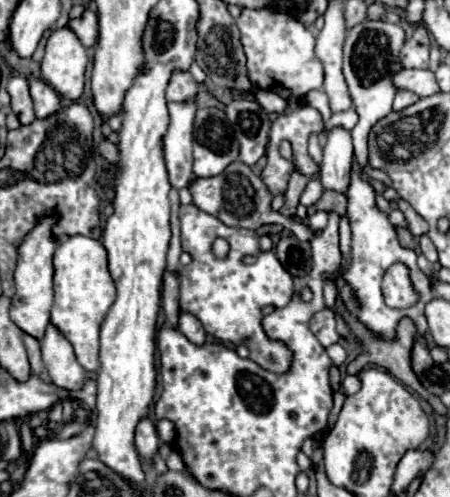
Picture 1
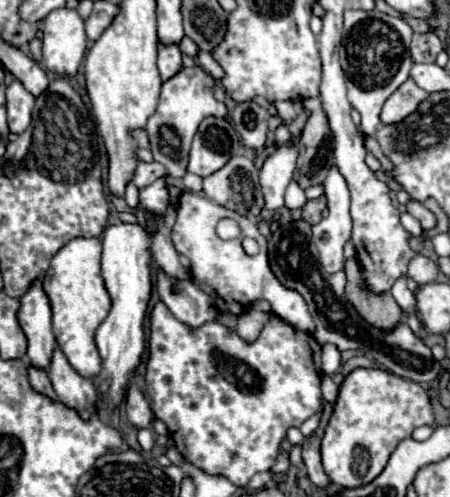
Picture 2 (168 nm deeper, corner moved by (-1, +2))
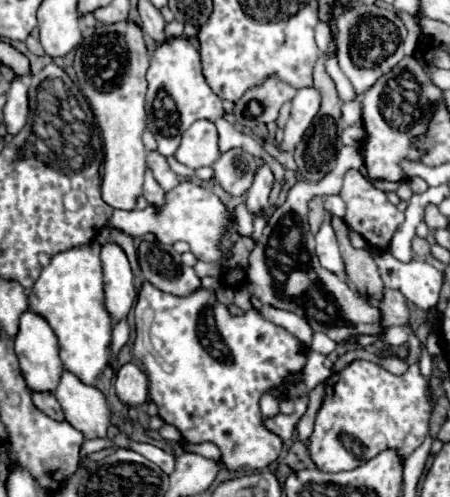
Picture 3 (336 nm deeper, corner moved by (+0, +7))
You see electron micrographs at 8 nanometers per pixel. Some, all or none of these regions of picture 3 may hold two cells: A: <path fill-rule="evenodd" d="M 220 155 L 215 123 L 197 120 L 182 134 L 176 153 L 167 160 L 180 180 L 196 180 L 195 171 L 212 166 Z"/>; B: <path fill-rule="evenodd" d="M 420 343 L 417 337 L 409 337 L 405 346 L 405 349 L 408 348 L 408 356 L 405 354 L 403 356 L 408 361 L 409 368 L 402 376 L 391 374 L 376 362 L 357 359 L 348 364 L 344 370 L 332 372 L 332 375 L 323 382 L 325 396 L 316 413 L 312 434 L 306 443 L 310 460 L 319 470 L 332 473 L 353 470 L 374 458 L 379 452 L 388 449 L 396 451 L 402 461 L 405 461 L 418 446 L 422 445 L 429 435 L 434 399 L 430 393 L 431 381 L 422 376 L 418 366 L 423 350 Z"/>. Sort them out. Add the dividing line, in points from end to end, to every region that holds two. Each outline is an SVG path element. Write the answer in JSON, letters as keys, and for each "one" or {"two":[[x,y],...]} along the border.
{"A":{"two":[[172,157],[183,163],[194,171]]},"B":"one"}

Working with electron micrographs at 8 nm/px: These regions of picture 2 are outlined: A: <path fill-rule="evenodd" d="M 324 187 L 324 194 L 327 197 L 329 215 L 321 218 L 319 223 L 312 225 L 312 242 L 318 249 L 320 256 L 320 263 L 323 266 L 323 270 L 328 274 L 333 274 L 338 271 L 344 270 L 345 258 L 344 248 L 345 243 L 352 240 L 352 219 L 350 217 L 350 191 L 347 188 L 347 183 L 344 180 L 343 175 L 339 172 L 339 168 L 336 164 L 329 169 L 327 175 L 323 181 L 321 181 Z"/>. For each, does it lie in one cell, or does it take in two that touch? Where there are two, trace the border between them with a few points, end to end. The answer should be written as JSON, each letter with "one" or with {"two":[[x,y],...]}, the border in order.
{"A":"one"}

